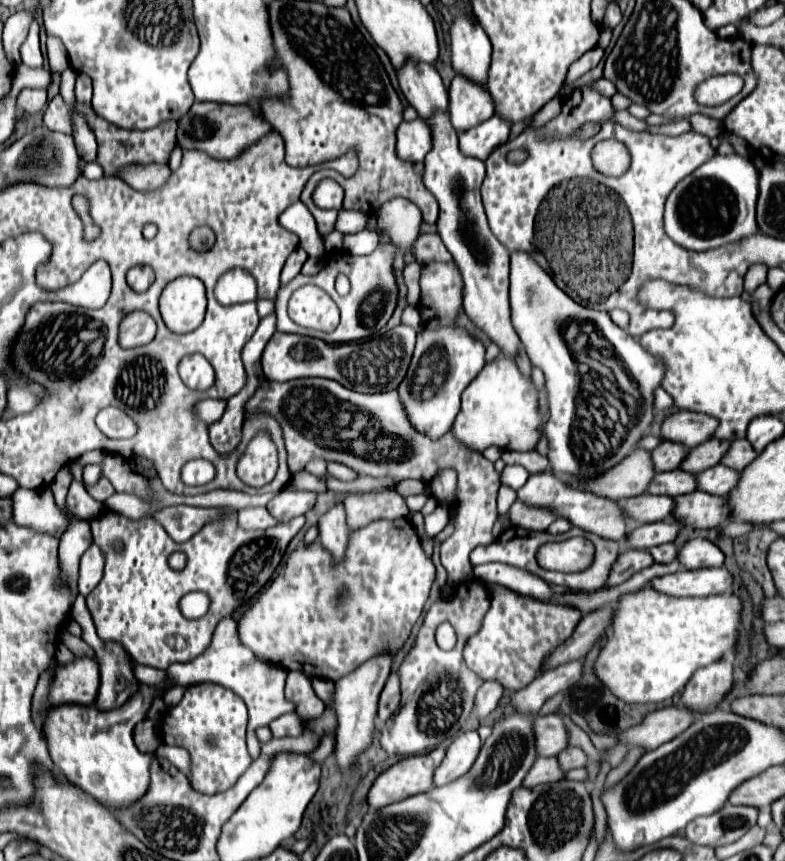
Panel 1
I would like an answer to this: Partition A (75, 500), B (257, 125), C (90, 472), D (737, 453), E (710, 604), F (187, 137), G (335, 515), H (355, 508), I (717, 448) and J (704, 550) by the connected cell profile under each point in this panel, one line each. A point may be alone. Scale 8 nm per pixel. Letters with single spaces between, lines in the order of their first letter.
A
B F
C
D
E
G
H
I
J

